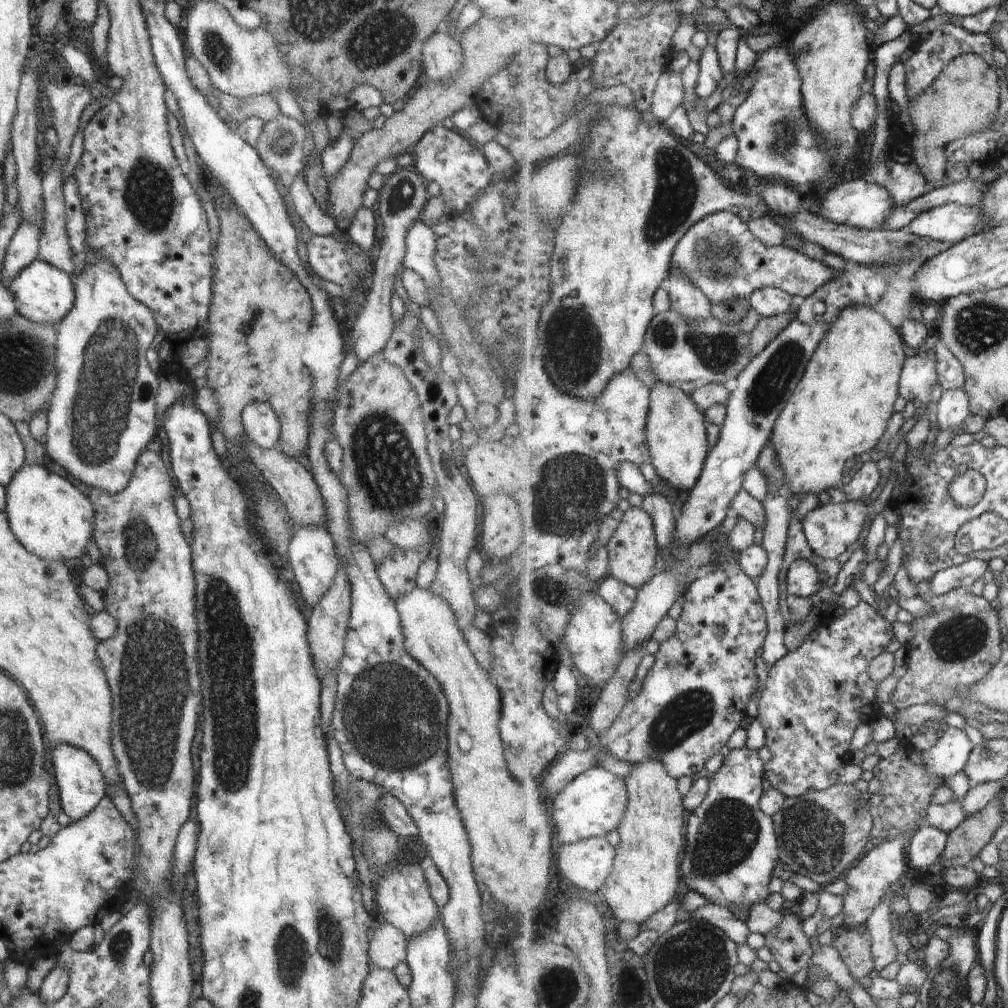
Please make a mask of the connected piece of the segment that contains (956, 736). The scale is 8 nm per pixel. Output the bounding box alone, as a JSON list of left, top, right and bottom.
[922,727,975,779]

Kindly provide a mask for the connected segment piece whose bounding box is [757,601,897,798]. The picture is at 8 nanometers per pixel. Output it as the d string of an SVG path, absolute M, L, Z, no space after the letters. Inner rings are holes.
M862 602L854 609L834 618L821 614L820 621L812 634L794 652L776 662L764 675L764 692L758 705L764 728L768 730L768 744L773 758L767 763L767 778L777 790L788 797L804 797L812 790L830 789L839 784L840 772L846 766L846 756L854 741L862 720L862 690L868 686L878 686L868 676L868 666L880 655L885 654L890 641L897 640L895 624L886 620L884 615L868 602Z

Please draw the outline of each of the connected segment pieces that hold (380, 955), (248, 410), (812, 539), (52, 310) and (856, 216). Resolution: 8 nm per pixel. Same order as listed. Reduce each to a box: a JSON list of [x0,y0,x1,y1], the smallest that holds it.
[[369,920,406,971],[242,401,280,449],[803,501,868,559],[7,260,76,324],[820,177,898,230]]

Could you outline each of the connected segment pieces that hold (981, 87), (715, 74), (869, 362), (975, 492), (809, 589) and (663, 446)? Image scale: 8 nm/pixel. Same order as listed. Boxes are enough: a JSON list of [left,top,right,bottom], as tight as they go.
[[907,53,1002,189],[696,47,724,101],[771,306,908,496],[950,470,988,506],[788,558,821,598],[648,382,711,492]]

